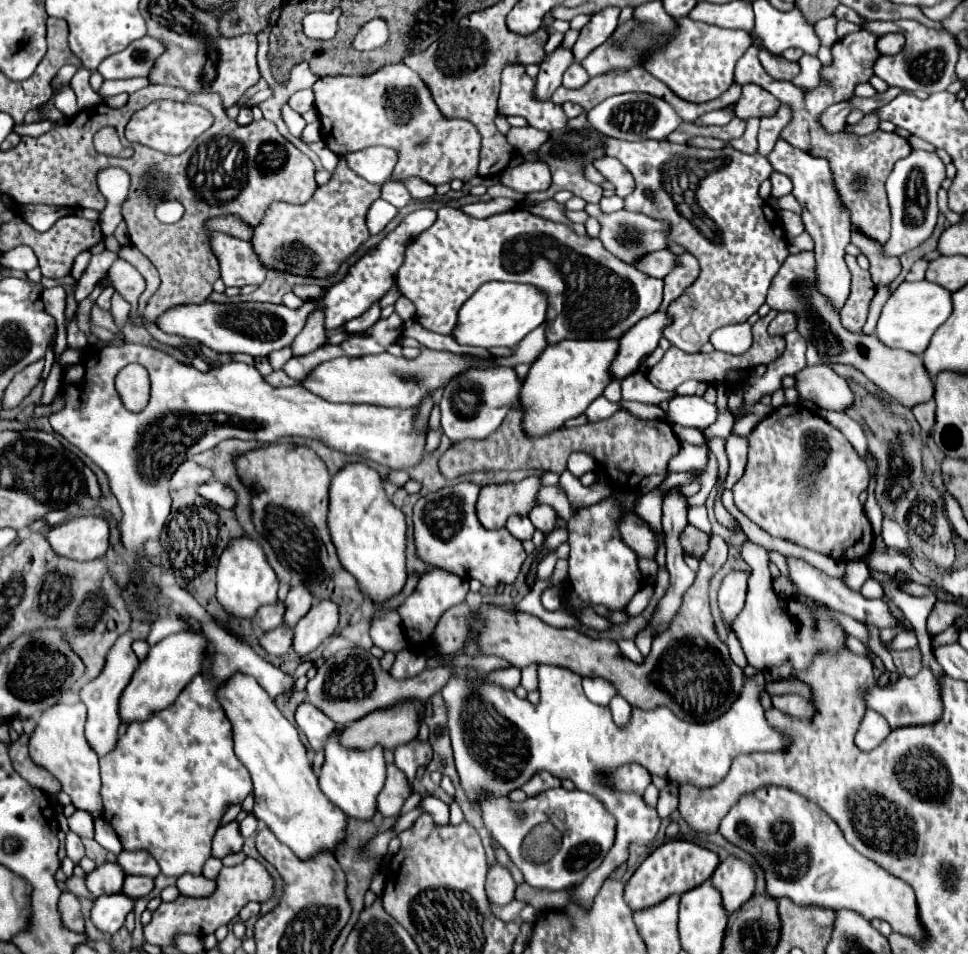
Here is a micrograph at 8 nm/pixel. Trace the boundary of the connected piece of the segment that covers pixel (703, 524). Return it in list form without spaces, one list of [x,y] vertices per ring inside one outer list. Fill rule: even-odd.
[[[692,505],[692,507],[688,507],[688,523],[696,525],[698,529],[704,529],[706,533],[712,533],[704,505]]]

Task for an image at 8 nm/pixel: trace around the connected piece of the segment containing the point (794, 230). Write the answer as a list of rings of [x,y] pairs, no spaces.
[[[780,211],[780,219],[782,219],[782,225],[784,225],[788,239],[794,239],[804,231],[804,223],[800,221],[800,215],[796,215],[792,211]]]

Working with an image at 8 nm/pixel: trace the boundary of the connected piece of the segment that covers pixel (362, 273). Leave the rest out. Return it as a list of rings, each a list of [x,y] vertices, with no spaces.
[[[420,209],[420,211],[412,211],[410,215],[406,215],[400,225],[390,231],[388,235],[384,235],[384,239],[372,247],[366,255],[360,257],[358,263],[354,263],[352,267],[348,267],[344,279],[336,285],[332,285],[326,293],[324,299],[324,311],[326,311],[326,329],[334,329],[334,327],[342,327],[346,321],[358,317],[360,313],[364,313],[374,301],[380,301],[382,295],[392,287],[396,273],[400,269],[400,265],[404,263],[404,253],[406,253],[406,245],[416,239],[424,229],[428,229],[432,223],[436,221],[436,211],[432,209]]]

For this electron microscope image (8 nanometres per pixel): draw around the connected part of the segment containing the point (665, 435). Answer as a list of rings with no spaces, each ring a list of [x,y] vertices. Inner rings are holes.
[[[512,409],[502,421],[500,429],[482,441],[460,441],[450,445],[438,465],[440,473],[448,479],[458,475],[484,471],[484,469],[548,469],[562,473],[566,469],[566,459],[572,451],[586,451],[598,459],[606,475],[612,477],[612,487],[616,489],[638,489],[638,483],[646,475],[662,475],[667,471],[669,461],[680,449],[680,441],[672,427],[662,419],[640,419],[628,411],[618,411],[608,419],[586,423],[580,427],[558,429],[544,437],[526,437],[520,429],[520,411]]]

